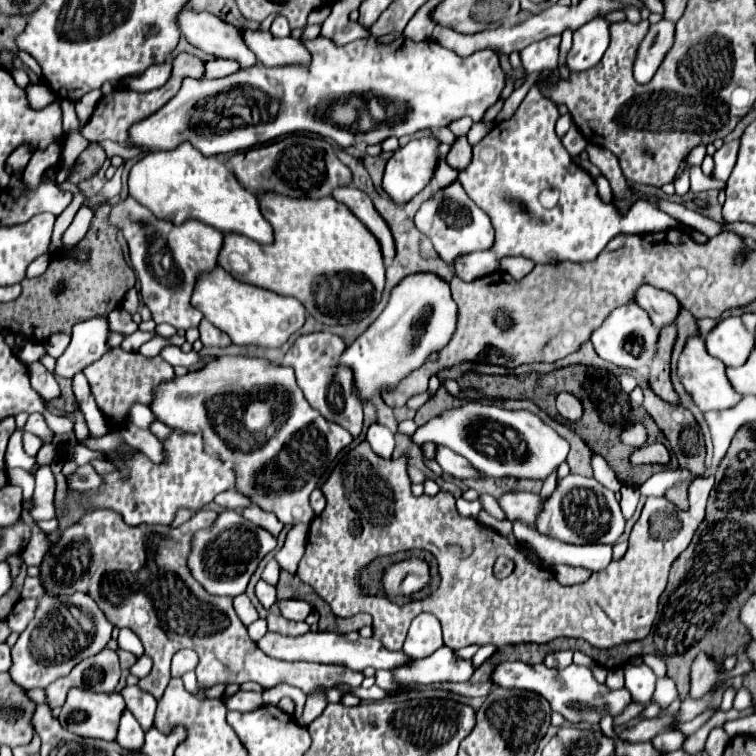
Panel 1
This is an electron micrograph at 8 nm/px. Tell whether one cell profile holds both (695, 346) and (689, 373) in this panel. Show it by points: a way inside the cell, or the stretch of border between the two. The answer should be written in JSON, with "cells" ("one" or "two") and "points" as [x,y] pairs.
{"cells":"one","points":[[692,360]]}

